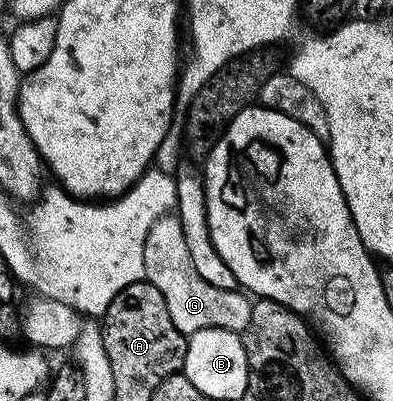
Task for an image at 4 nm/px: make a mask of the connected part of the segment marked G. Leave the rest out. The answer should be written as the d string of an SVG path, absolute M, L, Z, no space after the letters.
M177 214L160 217L152 229L148 229L148 237L144 237L144 273L145 282L156 285L156 289L164 293L168 317L172 317L172 325L176 325L182 335L189 337L200 329L224 329L235 333L246 330L248 317L252 317L251 296L242 289L216 289L216 285L208 285L208 281L196 273L196 265L192 265L192 257L188 257L184 229Z

